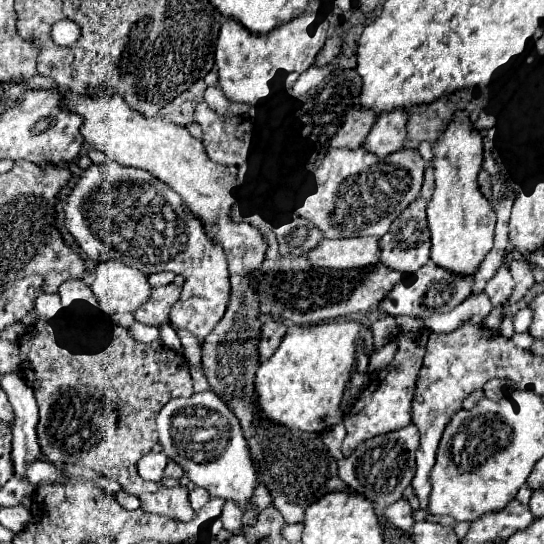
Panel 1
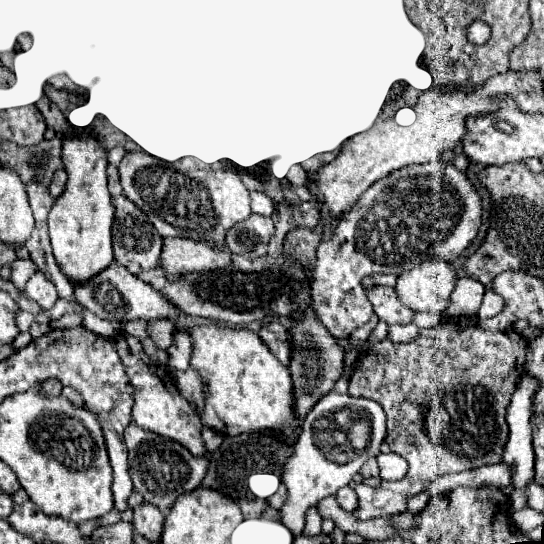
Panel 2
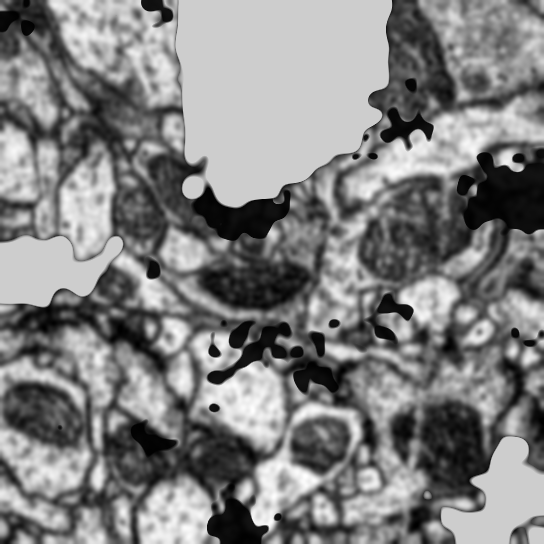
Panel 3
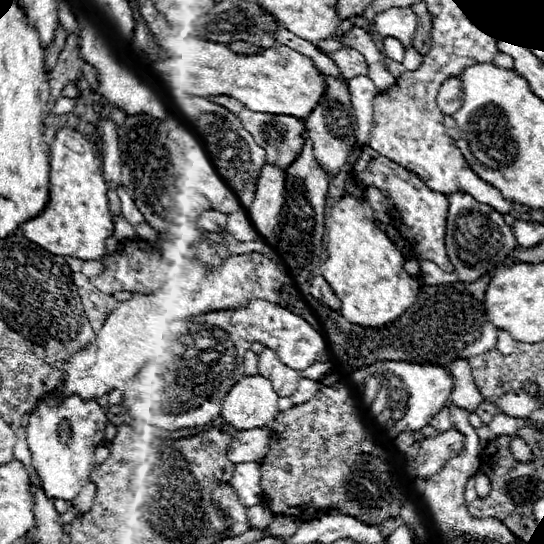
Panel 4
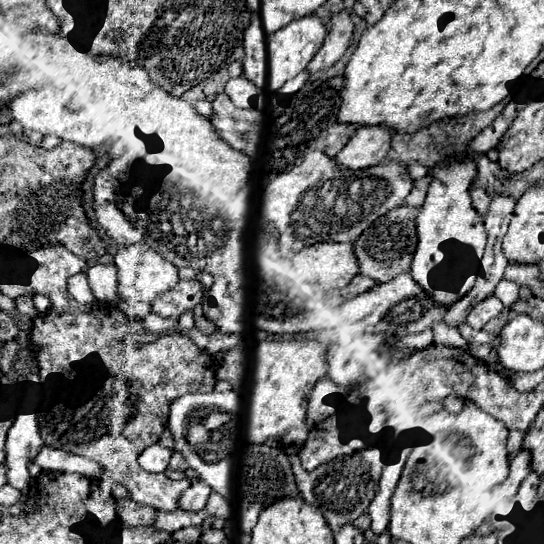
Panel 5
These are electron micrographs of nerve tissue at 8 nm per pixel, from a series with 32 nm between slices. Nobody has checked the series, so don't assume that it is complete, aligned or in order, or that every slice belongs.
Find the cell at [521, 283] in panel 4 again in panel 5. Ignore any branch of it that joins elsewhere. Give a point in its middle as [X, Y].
[292, 542]

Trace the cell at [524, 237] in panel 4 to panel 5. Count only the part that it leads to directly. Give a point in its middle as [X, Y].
[349, 541]

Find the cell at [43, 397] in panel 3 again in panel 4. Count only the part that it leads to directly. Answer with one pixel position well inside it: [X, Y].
[506, 132]

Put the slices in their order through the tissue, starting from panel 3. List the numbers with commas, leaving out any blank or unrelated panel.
3, 5, 2, 1, 4

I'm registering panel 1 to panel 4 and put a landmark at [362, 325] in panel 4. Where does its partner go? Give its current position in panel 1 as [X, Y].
[259, 386]

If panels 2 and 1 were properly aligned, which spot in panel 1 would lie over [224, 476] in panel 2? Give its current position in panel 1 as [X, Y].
[319, 476]

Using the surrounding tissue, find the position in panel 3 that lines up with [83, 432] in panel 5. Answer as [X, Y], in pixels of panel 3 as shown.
[442, 470]

